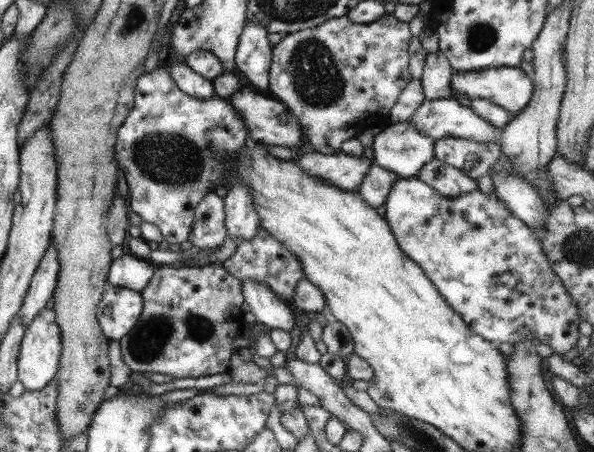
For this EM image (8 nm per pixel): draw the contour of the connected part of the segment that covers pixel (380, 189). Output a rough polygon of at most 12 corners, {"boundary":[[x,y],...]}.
{"boundary":[[372,163],[356,189],[370,207],[383,205],[397,178]]}

